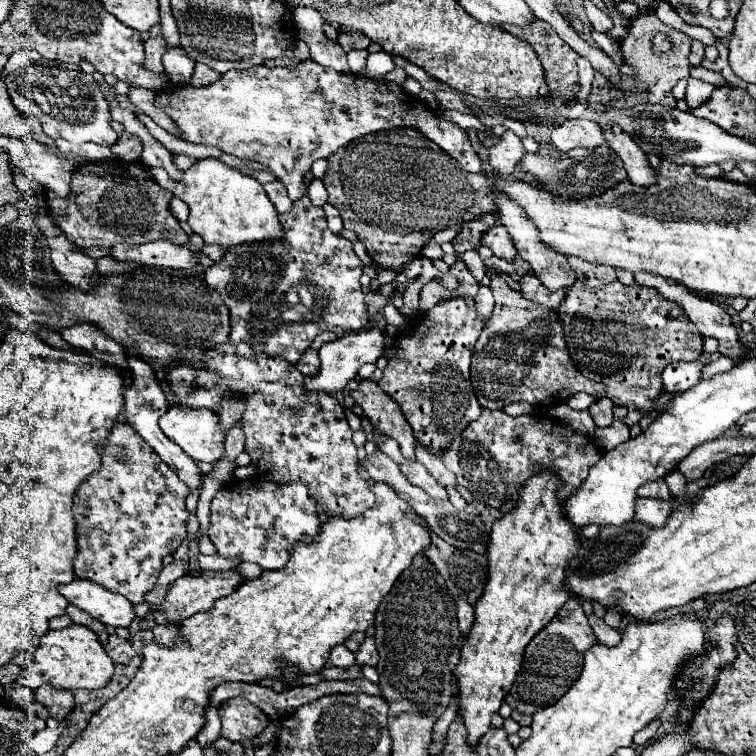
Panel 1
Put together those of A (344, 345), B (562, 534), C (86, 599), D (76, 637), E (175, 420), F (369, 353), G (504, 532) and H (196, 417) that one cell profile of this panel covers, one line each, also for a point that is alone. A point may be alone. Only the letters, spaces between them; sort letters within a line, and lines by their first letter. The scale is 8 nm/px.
A F
B G
C
D
E H

